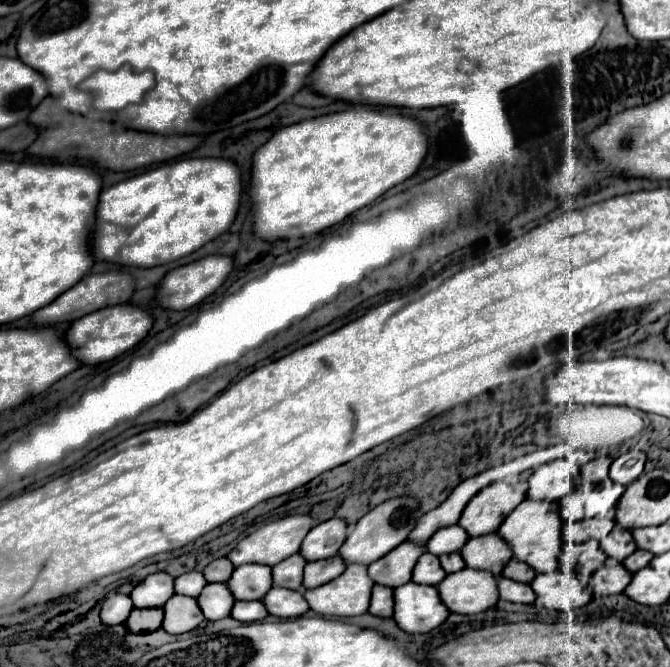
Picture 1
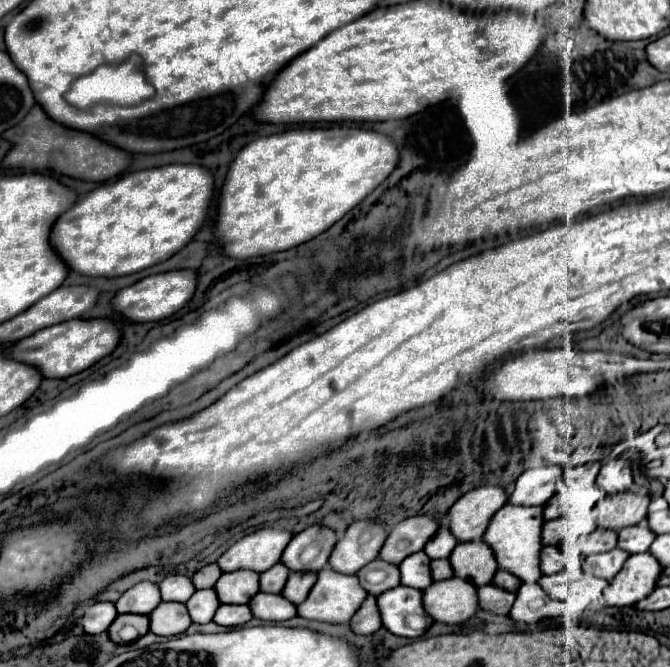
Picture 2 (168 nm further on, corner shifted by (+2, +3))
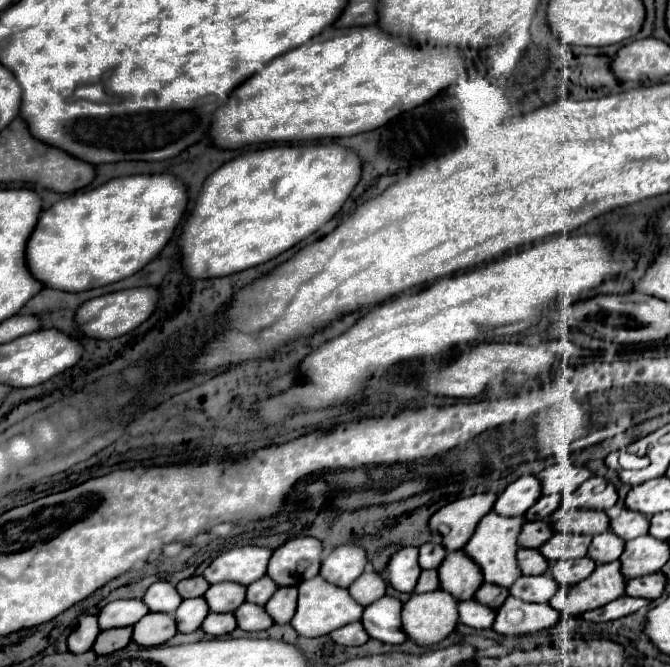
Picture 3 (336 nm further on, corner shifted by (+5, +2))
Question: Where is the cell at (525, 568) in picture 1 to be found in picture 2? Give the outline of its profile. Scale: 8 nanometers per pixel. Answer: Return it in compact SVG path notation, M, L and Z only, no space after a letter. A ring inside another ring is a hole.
M497 571L497 573L495 573L495 577L493 577L493 585L497 585L499 589L505 589L505 591L515 593L515 591L521 587L521 581L519 581L517 577L513 577L511 573Z

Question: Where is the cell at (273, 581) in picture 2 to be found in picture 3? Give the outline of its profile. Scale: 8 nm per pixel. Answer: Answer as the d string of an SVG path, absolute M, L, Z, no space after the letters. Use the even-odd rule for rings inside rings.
M262 576L258 582L252 582L252 584L248 586L248 590L246 590L246 600L264 606L276 590L278 590L278 586L274 584L274 580L268 578L268 576Z

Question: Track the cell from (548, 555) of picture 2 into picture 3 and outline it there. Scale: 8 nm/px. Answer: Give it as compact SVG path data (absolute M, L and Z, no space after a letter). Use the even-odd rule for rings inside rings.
M524 548L518 552L518 566L522 568L524 576L546 574L550 570L550 562L538 550L524 550Z

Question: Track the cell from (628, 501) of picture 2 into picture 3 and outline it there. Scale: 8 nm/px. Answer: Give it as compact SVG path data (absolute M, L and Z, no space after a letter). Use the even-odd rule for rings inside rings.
M580 510L576 514L576 518L564 520L562 512L554 512L550 518L550 524L554 526L556 532L564 532L564 534L602 534L610 528L610 518L606 516L606 512L602 510Z

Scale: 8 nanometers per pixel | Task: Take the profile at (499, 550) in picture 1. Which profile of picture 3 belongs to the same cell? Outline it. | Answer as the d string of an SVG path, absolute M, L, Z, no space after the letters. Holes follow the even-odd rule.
M450 552L438 568L440 588L454 594L458 600L474 598L476 590L484 582L484 574L478 564L464 552Z

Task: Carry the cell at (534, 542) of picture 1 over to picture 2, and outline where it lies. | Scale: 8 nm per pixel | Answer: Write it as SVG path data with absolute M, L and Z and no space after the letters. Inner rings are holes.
M507 503L489 521L483 541L491 545L499 569L505 569L507 573L509 571L515 573L515 577L519 577L523 583L535 583L537 577L541 577L541 569L539 569L539 551L543 547L541 527L543 527L541 507L517 507Z

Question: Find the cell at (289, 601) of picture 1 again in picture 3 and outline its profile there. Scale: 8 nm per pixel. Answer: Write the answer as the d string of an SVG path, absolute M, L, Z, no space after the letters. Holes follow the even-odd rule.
M244 602L236 612L234 616L238 618L238 626L242 630L248 630L248 632L258 632L258 630L266 630L274 624L274 620L270 618L270 614L266 612L264 606L258 606L258 604L252 604L252 602Z

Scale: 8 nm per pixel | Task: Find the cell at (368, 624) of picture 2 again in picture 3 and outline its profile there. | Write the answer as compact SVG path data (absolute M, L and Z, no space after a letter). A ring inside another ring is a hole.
M352 622L348 626L342 626L338 630L334 630L330 636L336 644L342 644L342 646L360 646L364 642L370 640L370 636L366 636L368 632L364 630L362 622Z

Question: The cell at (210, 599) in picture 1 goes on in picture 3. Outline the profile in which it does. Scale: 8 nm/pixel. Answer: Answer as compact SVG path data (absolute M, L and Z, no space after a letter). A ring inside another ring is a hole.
M186 598L182 600L182 604L176 610L176 622L178 622L178 630L180 632L194 632L202 626L204 618L208 616L210 608L206 604L206 600L200 598Z

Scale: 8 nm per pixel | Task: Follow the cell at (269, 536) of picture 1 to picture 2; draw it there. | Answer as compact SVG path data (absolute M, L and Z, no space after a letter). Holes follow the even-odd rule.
M271 527L259 529L239 539L233 547L229 547L217 559L217 565L223 573L231 573L239 569L263 573L281 559L281 553L289 541L291 541L291 533L287 531L271 529Z

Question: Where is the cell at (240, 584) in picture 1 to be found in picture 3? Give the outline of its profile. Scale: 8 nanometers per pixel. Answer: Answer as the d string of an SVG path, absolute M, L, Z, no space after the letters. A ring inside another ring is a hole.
M238 582L212 584L204 594L210 612L234 612L246 600L246 586Z

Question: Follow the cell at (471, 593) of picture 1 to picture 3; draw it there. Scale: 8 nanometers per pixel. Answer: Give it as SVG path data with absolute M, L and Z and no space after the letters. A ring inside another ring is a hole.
M446 590L412 594L402 608L402 628L422 646L444 640L458 624L458 600Z

